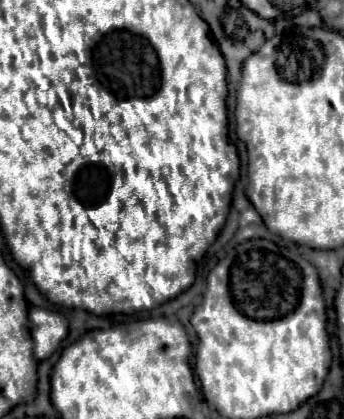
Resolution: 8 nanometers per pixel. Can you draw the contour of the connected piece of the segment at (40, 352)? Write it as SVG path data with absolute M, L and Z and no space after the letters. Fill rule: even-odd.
M33 306L29 310L29 322L35 342L35 358L45 360L59 348L61 340L67 336L67 320L57 312Z

